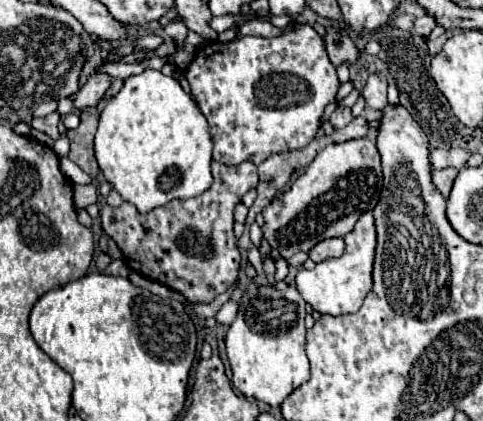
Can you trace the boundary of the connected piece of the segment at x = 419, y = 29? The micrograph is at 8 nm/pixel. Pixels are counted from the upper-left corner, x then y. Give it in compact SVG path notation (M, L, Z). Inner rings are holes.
M424 15L424 17L416 19L416 25L414 25L416 33L418 33L418 35L422 35L422 37L430 35L430 31L432 31L434 27L436 27L436 23L434 23L434 19L432 19L432 17L428 17L428 15Z

